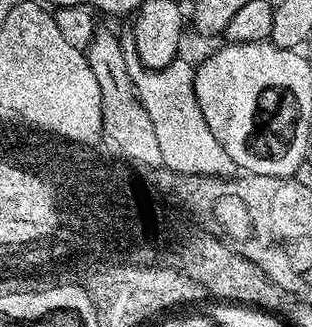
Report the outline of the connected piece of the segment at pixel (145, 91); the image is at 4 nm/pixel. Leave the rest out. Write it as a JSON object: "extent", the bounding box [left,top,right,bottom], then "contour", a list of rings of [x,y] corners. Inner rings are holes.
{"extent":[119,30,238,177],"contour":[[[125,30],[125,33],[122,31],[119,39],[127,74],[131,76],[133,88],[141,105],[154,123],[159,150],[163,155],[162,165],[172,171],[193,177],[232,177],[238,171],[237,164],[231,162],[227,150],[219,146],[219,138],[211,134],[211,126],[207,126],[207,118],[203,118],[203,110],[199,108],[195,92],[194,65],[192,63],[189,65],[184,58],[178,58],[163,69],[147,69],[137,54],[132,31]]]}

